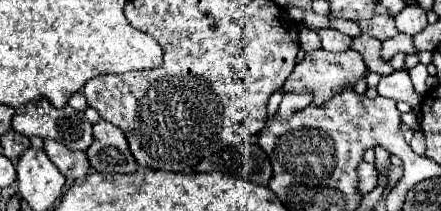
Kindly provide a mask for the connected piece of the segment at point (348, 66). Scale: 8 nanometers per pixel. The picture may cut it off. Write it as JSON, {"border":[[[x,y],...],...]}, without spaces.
{"border":[[[319,48],[319,50],[305,54],[305,58],[295,66],[291,76],[283,84],[283,92],[285,94],[311,94],[311,106],[317,106],[317,104],[325,104],[325,100],[331,100],[345,88],[347,90],[355,88],[357,80],[367,78],[367,74],[369,74],[369,68],[363,56],[355,52],[353,48],[345,52],[327,52]]]}

